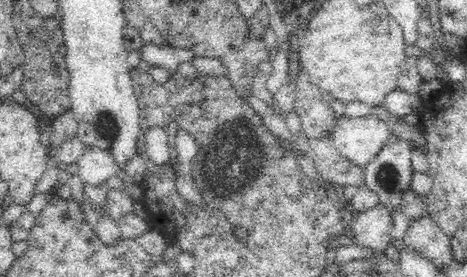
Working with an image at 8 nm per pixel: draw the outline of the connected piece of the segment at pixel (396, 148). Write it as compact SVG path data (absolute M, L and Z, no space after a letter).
M390 134L378 155L373 157L364 168L365 185L376 193L379 197L379 203L391 209L392 229L390 236L393 240L402 240L405 231L409 227L410 218L402 213L402 205L400 203L402 203L402 194L410 191L414 167L411 163L414 160L410 156L412 150L408 141Z

